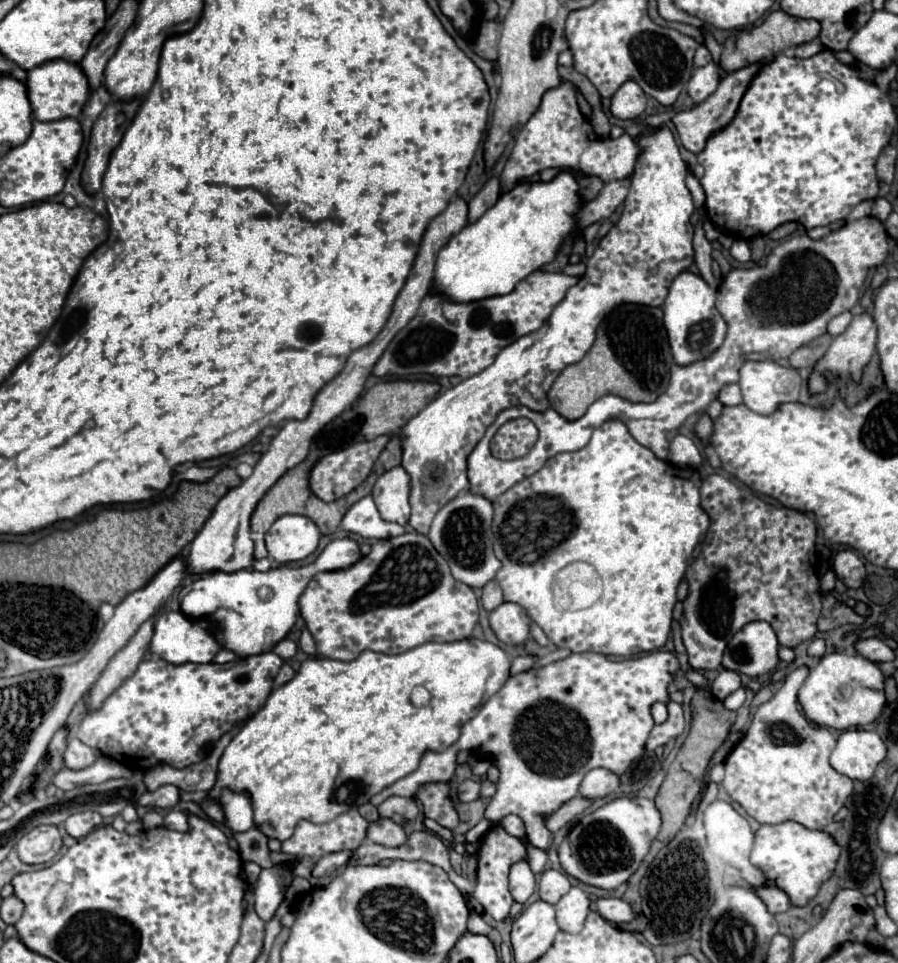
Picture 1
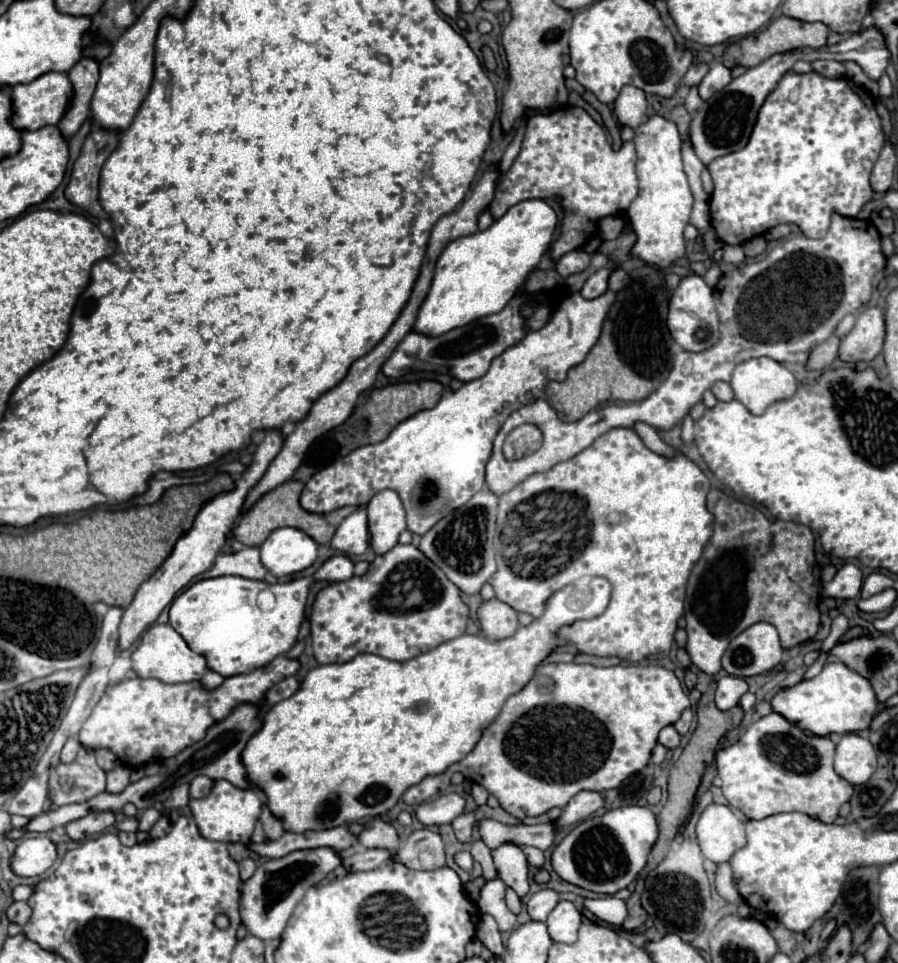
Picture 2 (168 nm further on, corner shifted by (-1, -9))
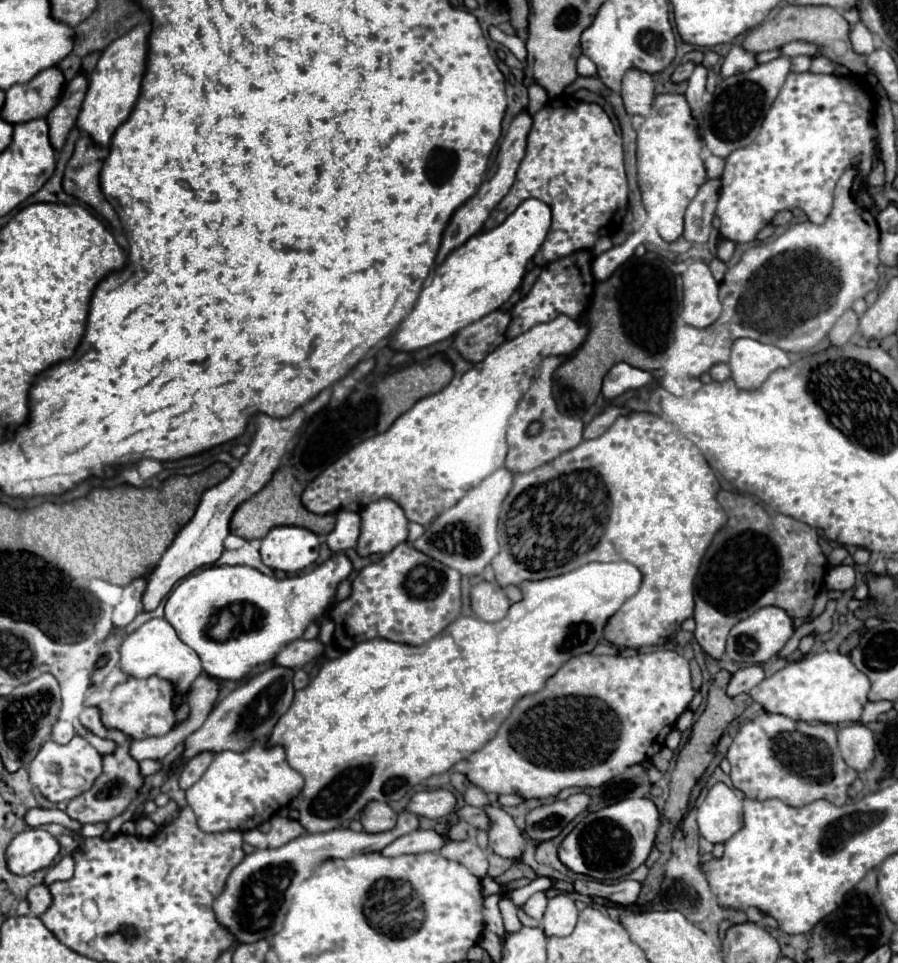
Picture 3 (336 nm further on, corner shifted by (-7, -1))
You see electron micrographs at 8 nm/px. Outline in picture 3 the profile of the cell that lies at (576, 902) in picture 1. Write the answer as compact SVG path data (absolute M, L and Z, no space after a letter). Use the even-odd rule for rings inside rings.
M558 894L548 900L542 928L546 936L568 936L572 934L578 920L578 908L568 894Z

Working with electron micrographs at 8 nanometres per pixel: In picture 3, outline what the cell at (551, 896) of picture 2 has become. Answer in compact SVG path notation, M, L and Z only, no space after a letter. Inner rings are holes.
M536 892L534 896L528 898L528 902L524 904L524 910L526 910L528 916L532 916L536 920L542 920L546 906L548 906L548 894L546 892Z

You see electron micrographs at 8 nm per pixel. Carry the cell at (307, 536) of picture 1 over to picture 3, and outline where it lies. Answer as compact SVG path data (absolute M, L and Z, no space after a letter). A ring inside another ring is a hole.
M276 526L262 540L260 556L272 570L298 572L316 562L320 550L318 536L300 526Z

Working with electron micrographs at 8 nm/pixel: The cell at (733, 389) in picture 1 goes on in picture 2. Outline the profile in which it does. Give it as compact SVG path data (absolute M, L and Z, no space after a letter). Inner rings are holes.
M714 382L712 392L714 392L714 396L716 396L718 400L722 400L722 402L730 402L730 400L734 398L732 388L730 388L730 384L728 384L728 382Z

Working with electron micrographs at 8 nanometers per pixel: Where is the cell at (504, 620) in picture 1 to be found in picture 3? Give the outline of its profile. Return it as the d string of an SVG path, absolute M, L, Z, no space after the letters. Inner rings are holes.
M480 582L472 586L470 598L474 614L486 622L498 622L500 618L504 618L504 614L508 614L512 606L504 590L494 582Z

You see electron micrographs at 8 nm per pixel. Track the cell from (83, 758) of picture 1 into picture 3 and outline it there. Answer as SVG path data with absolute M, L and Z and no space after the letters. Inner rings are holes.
M58 720L54 724L54 730L52 730L52 738L58 742L58 744L68 744L72 738L76 736L74 732L74 726L70 722L64 722L64 720Z

